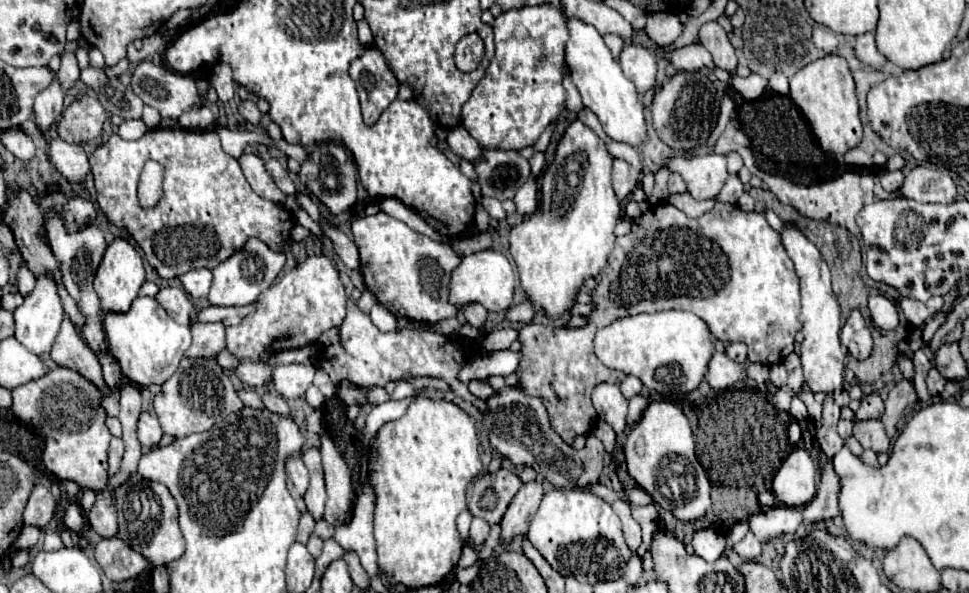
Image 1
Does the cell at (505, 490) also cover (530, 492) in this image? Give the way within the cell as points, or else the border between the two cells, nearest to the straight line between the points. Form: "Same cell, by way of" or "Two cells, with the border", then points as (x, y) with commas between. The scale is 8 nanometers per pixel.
Two cells, with the border (499, 525), (503, 520), (503, 516), (505, 516), (509, 503), (511, 503), (517, 491), (524, 484)

